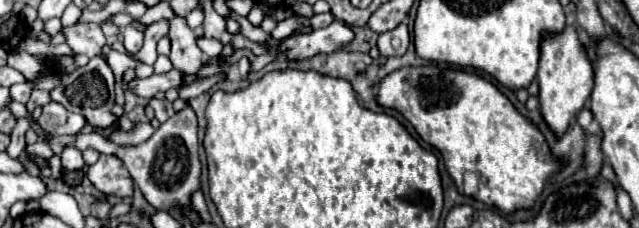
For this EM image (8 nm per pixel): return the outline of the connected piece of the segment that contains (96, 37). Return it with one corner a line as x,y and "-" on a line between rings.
80,22
80,24
72,24
72,26
64,26
62,32
64,32
66,44
70,46
70,50
74,54
86,54
88,58
100,54
102,46
106,44
100,24

